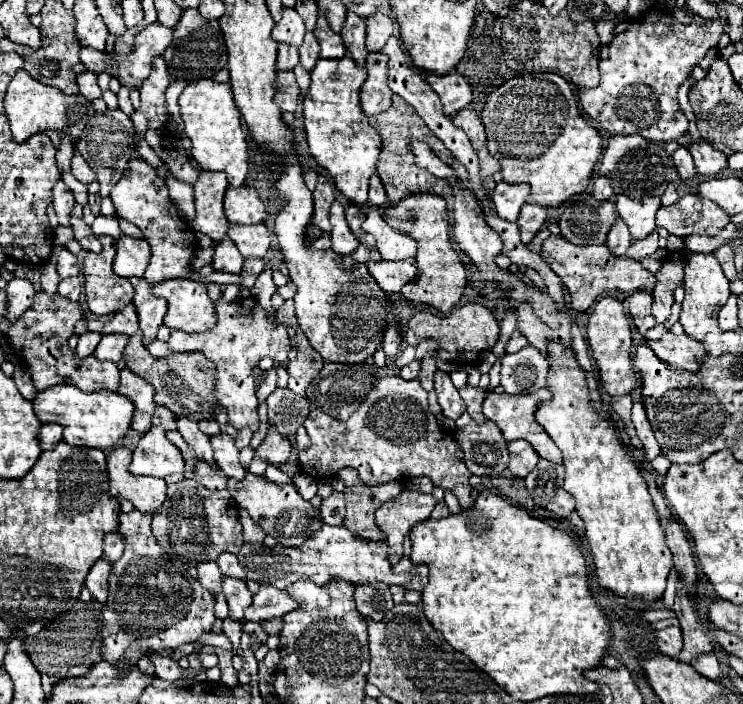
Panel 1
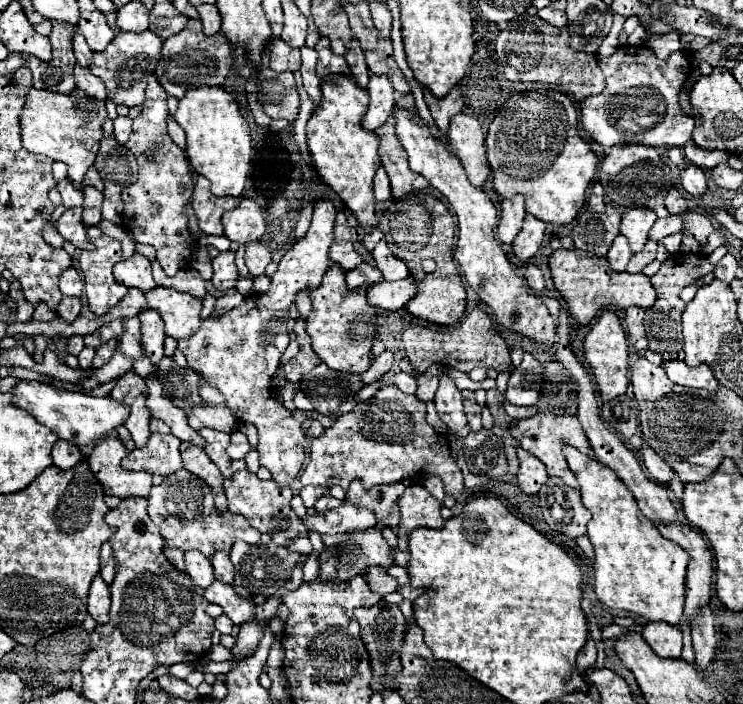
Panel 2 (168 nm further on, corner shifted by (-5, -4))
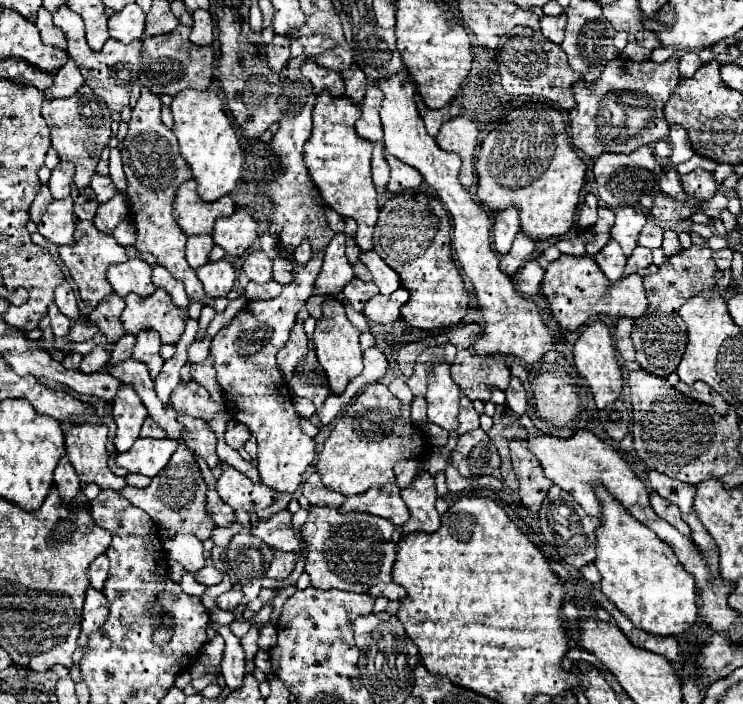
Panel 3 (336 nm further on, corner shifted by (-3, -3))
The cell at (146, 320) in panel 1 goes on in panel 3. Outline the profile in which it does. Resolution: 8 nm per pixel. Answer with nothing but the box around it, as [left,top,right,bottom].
[133,330,163,378]

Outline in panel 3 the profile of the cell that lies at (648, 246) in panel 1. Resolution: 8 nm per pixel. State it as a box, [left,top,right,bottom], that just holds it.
[625,246,651,276]

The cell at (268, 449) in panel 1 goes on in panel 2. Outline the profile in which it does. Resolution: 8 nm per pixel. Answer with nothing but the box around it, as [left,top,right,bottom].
[179,197,335,485]

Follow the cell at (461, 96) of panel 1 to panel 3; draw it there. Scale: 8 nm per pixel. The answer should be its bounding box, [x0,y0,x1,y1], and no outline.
[415,94,451,138]

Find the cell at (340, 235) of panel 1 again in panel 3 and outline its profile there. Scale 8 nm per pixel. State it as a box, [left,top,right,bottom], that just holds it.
[315,234,353,296]

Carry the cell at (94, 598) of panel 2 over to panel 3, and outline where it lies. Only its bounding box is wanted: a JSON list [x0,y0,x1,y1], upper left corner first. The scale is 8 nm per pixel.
[81,588,109,634]

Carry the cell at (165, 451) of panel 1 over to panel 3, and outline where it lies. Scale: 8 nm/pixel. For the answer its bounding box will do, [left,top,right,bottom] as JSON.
[115,438,179,478]

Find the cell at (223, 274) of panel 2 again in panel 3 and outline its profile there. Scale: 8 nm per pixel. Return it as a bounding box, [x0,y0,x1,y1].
[197,258,235,298]

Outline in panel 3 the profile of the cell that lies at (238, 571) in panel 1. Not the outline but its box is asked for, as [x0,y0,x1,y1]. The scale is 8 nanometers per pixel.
[195,566,221,586]

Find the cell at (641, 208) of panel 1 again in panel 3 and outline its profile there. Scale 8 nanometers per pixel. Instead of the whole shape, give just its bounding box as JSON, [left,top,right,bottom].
[611,206,647,256]

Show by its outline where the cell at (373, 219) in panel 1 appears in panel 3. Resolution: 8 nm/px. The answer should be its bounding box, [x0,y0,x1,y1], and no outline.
[359,250,401,294]

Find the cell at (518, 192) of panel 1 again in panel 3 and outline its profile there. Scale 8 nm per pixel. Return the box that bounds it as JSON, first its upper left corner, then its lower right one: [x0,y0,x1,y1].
[493,208,519,254]

